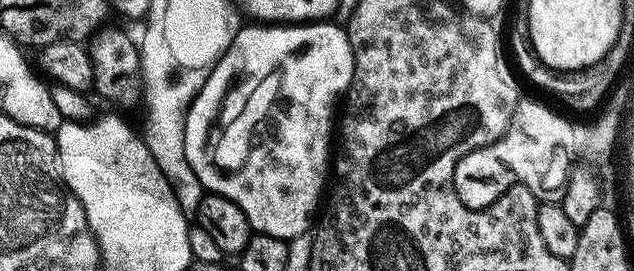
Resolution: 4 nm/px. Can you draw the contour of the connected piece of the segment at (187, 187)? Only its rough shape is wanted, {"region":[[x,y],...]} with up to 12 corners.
{"region":[[144,84],[146,149],[187,214],[204,195],[184,150],[191,97]]}

